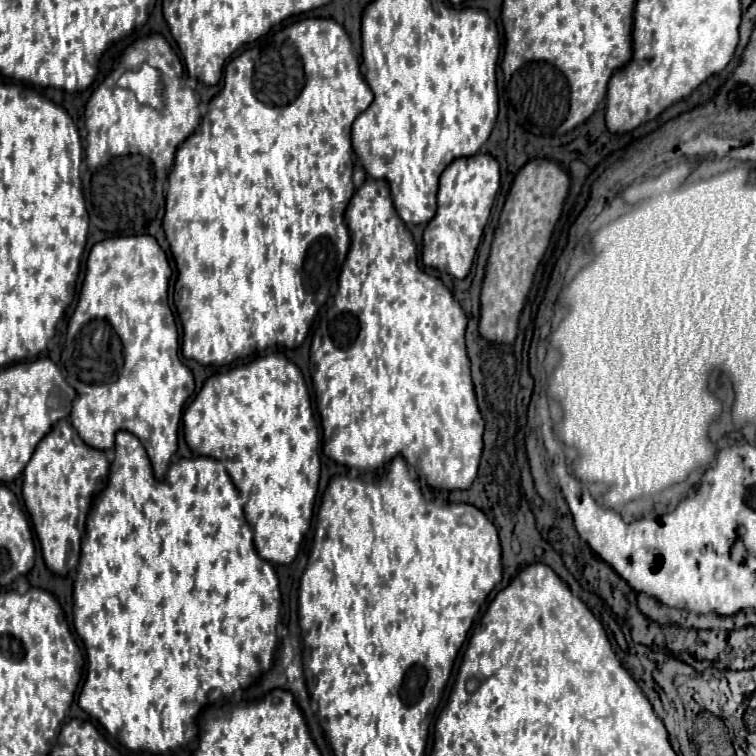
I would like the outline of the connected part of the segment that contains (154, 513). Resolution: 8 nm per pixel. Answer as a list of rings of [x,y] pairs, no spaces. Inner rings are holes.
[[[119,430],[115,436],[115,460],[109,466],[105,486],[97,492],[87,516],[87,526],[81,544],[81,562],[73,588],[73,624],[77,636],[83,640],[87,652],[87,678],[83,682],[78,705],[95,718],[113,738],[117,738],[129,750],[149,750],[153,754],[167,754],[177,746],[195,740],[195,720],[207,702],[223,702],[237,688],[249,686],[253,676],[271,668],[273,652],[277,648],[277,622],[279,622],[279,580],[267,560],[263,560],[251,536],[251,526],[243,514],[243,500],[227,474],[221,460],[197,456],[181,458],[169,466],[163,480],[157,480],[151,472],[151,462],[141,446],[139,438],[131,432]]]

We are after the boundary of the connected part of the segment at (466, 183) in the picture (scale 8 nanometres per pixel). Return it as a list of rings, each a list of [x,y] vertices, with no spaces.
[[[487,152],[457,158],[443,170],[439,180],[437,214],[429,220],[423,232],[421,258],[425,266],[447,270],[455,278],[465,278],[469,274],[497,190],[499,190],[499,164]]]

